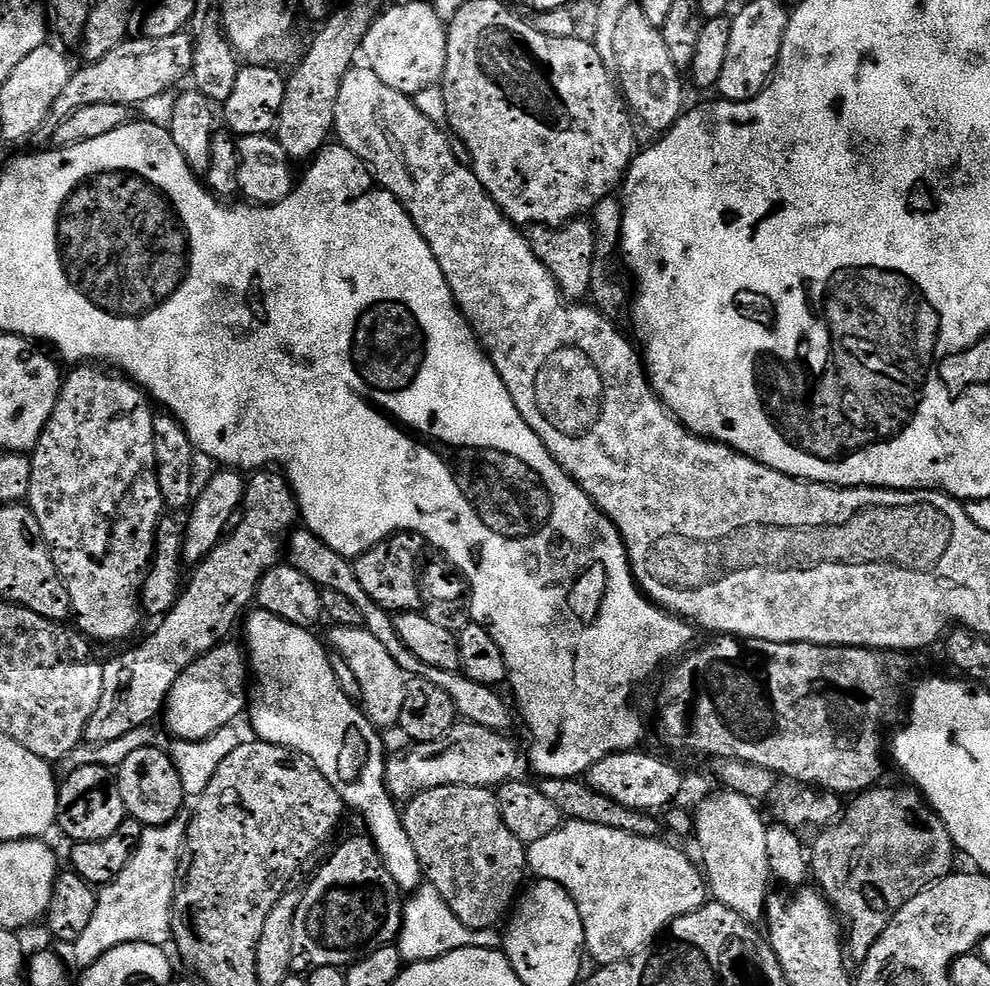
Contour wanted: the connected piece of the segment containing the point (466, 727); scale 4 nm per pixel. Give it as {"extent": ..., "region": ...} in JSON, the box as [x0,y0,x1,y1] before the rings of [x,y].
{"extent":[384,722,522,802],"region":[[[457,722],[449,732],[434,742],[413,743],[404,752],[387,757],[384,781],[389,794],[397,802],[407,802],[426,790],[438,786],[478,786],[497,789],[517,775],[516,767],[522,764],[522,752],[516,749],[511,735],[486,730],[471,722]]]}

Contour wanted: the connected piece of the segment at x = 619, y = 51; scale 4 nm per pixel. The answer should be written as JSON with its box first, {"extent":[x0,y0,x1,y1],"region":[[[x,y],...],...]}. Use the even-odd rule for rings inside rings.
{"extent":[614,3,685,134],"region":[[[639,3],[629,5],[622,18],[614,39],[615,73],[618,75],[618,87],[630,109],[631,115],[640,120],[656,134],[663,134],[680,119],[685,111],[684,84],[680,81],[681,69],[674,66],[670,50],[666,50],[664,33],[646,18]]]}

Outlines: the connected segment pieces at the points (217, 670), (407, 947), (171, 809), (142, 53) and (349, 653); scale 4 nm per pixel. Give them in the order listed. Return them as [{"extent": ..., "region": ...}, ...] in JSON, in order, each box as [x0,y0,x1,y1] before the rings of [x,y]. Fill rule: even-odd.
[{"extent":[162,642,250,740],"region":[[[233,642],[220,644],[214,650],[207,652],[202,658],[198,658],[187,670],[174,682],[174,686],[168,695],[168,701],[162,709],[162,721],[168,727],[169,737],[177,740],[205,740],[210,738],[218,730],[235,725],[240,715],[245,715],[250,704],[250,661],[245,649]]]},{"extent":[398,886,502,964],"region":[[[422,886],[418,891],[407,897],[404,905],[404,925],[400,931],[398,947],[405,962],[417,964],[423,960],[436,960],[448,952],[459,948],[495,948],[502,944],[502,936],[499,931],[475,932],[462,922],[446,906],[446,902],[431,886]]]},{"extent":[115,746,186,828],"region":[[[149,746],[134,750],[130,758],[120,764],[115,777],[118,790],[122,794],[125,813],[145,828],[169,824],[181,815],[180,807],[186,803],[182,778],[178,778],[178,770],[172,757],[163,747]]]},{"extent":[51,31,193,122],"region":[[[187,31],[174,34],[170,38],[150,38],[144,36],[135,40],[125,40],[118,50],[112,50],[106,58],[94,64],[85,63],[71,73],[63,88],[62,94],[52,107],[51,119],[59,122],[70,118],[74,110],[82,110],[82,106],[102,106],[117,104],[132,108],[136,104],[148,104],[168,92],[180,79],[187,77],[192,70],[193,37]]]},{"extent":[331,626,406,730],"region":[[[336,626],[333,629],[331,647],[334,652],[336,647],[335,655],[337,657],[340,655],[345,666],[352,671],[352,676],[360,687],[359,699],[368,719],[380,730],[399,725],[406,677],[398,662],[390,658],[390,650],[386,650],[386,646],[382,646],[382,642],[378,642],[378,638],[374,638],[374,634],[370,634],[363,626],[359,628]]]}]

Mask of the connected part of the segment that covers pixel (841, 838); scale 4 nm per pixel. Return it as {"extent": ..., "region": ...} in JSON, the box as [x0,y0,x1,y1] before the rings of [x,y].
{"extent":[810,786,957,962],"region":[[[873,786],[866,792],[853,795],[850,800],[852,805],[843,809],[840,819],[823,829],[817,835],[820,837],[810,844],[811,879],[835,908],[837,917],[842,918],[842,928],[846,933],[846,952],[856,962],[863,962],[870,954],[882,930],[890,926],[894,914],[898,914],[898,910],[902,910],[902,906],[906,906],[910,898],[922,894],[922,890],[926,890],[934,882],[952,875],[952,863],[957,856],[950,830],[946,830],[940,815],[928,805],[915,787],[884,787]]]}

